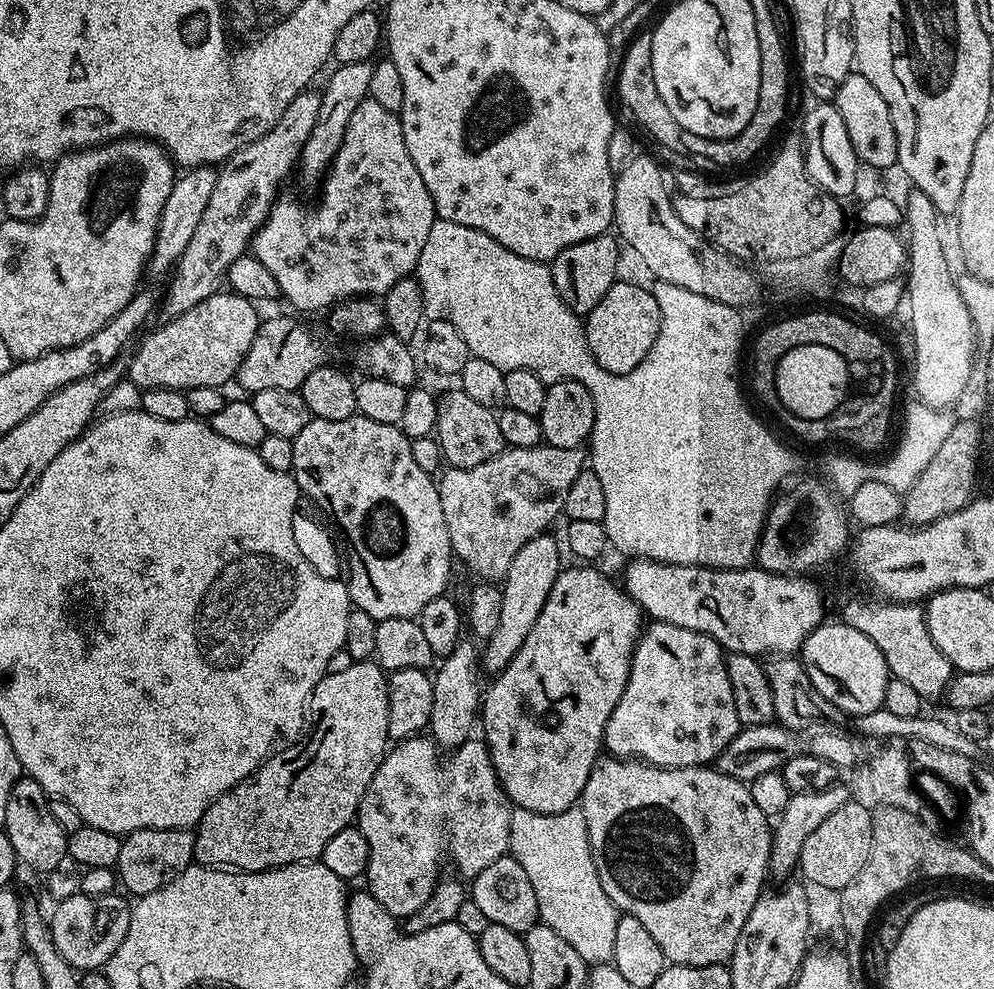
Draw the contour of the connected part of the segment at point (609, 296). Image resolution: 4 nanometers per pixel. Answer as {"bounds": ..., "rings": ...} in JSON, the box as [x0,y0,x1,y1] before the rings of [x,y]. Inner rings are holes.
{"bounds":[583,282,660,374],"rings":[[[617,282],[606,290],[602,302],[588,312],[583,321],[584,337],[598,362],[606,370],[614,374],[626,374],[650,354],[650,346],[654,346],[654,338],[658,338],[660,329],[660,311],[658,302],[654,302],[654,294],[640,284],[623,284]]]}

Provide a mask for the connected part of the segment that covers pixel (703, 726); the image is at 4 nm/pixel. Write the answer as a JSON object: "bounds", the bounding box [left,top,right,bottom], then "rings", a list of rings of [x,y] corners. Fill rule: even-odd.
{"bounds":[604,620,742,768],"rings":[[[661,620],[649,625],[636,643],[626,690],[622,690],[622,698],[618,698],[618,706],[614,706],[614,714],[610,714],[610,722],[604,727],[604,748],[619,759],[642,760],[655,768],[711,765],[742,727],[724,665],[725,649],[714,638],[682,626],[670,626]]]}

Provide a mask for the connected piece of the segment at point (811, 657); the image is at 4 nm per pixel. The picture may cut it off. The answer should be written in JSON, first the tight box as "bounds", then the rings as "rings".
{"bounds":[798,622,890,718],"rings":[[[843,622],[820,624],[804,639],[798,659],[814,690],[818,690],[826,702],[838,706],[840,713],[853,718],[884,707],[886,686],[890,679],[886,658],[882,658],[882,650],[878,650],[878,646],[874,646],[862,630]]]}

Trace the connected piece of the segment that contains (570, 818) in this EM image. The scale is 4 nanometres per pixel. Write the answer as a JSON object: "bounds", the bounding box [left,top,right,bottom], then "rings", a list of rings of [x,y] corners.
{"bounds":[508,806,621,966],"rings":[[[573,806],[558,814],[538,814],[513,807],[508,852],[526,870],[526,878],[534,886],[542,923],[574,946],[589,966],[609,963],[621,913],[610,902],[606,890],[602,890],[580,807]]]}

